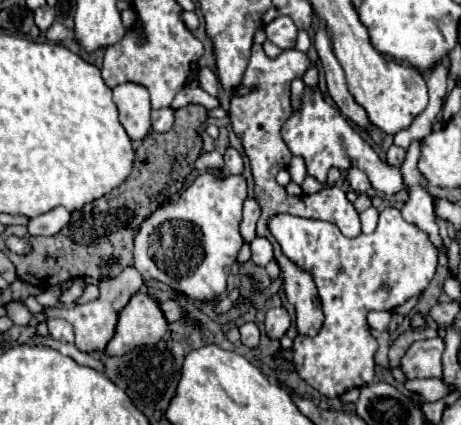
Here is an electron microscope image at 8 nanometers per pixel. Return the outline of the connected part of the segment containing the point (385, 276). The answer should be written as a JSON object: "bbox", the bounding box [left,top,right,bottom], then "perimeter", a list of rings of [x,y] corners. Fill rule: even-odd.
{"bbox":[270,208,438,398],"perimeter":[[[384,208],[380,212],[378,228],[372,234],[358,234],[356,238],[346,238],[338,226],[322,222],[322,220],[306,220],[297,216],[274,216],[270,220],[270,230],[274,238],[282,244],[284,254],[294,260],[298,266],[312,272],[314,282],[318,286],[318,294],[324,306],[324,326],[314,338],[296,336],[294,350],[284,350],[282,356],[296,364],[298,374],[314,386],[320,394],[328,398],[342,396],[350,388],[362,388],[374,378],[374,352],[376,352],[376,340],[372,338],[368,324],[366,324],[366,312],[368,310],[392,310],[394,306],[404,304],[408,298],[420,294],[430,280],[434,278],[436,266],[438,266],[438,250],[432,246],[432,240],[424,230],[420,230],[416,224],[404,222],[398,208]],[[406,244],[412,244],[412,248],[406,248]]]}

